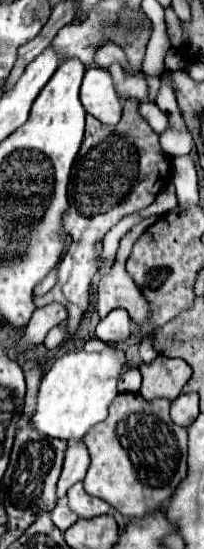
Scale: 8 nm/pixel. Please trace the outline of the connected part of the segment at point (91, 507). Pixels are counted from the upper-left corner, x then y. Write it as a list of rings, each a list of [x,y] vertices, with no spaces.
[[[75,483],[69,489],[67,501],[69,501],[69,507],[83,519],[93,519],[93,517],[99,517],[99,515],[105,515],[111,511],[109,503],[105,503],[103,499],[87,495],[83,489],[83,483]]]

